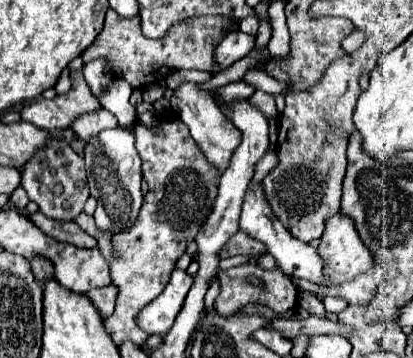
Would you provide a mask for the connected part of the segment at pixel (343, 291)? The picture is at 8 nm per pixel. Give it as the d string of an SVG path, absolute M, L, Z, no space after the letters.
M377 260L377 268L373 268L373 270L365 272L365 274L357 276L353 282L345 282L345 284L337 284L337 286L323 286L323 288L321 288L321 286L315 286L315 284L311 284L311 282L307 282L307 280L295 278L295 276L289 276L289 280L291 280L295 286L299 286L299 288L309 288L309 292L315 294L317 298L323 298L323 296L339 296L339 298L347 300L347 304L351 304L351 306L361 306L361 304L369 304L369 300L373 300L373 296L377 294L373 274L375 274L375 270L379 270L379 268L381 268L381 262Z

